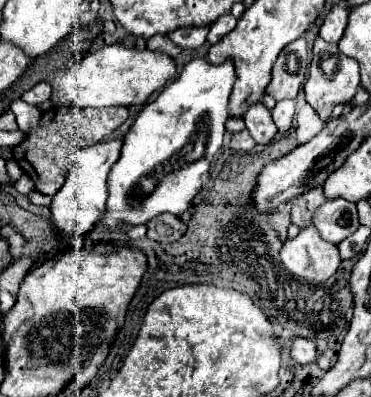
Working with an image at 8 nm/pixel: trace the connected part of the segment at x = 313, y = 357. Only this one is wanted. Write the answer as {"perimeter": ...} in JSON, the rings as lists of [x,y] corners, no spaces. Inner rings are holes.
{"perimeter":[[[302,337],[294,339],[292,359],[296,359],[302,365],[310,365],[310,363],[316,363],[318,357],[320,357],[320,351],[318,351],[318,345],[314,341],[302,339]]]}

